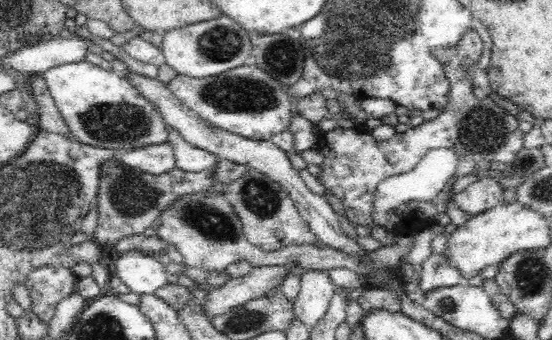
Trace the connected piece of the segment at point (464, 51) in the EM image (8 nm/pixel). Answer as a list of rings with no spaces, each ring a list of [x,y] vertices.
[[[468,29],[461,36],[456,46],[447,48],[447,51],[442,51],[439,59],[444,65],[447,79],[451,79],[451,81],[449,81],[448,102],[445,104],[441,115],[436,119],[425,120],[421,125],[417,125],[417,127],[413,127],[412,129],[410,128],[405,133],[396,133],[389,140],[374,139],[369,132],[361,128],[342,129],[339,126],[332,131],[321,134],[317,150],[325,156],[325,160],[320,165],[321,175],[318,177],[318,182],[340,199],[345,207],[354,210],[355,223],[369,228],[375,226],[371,213],[377,187],[389,177],[413,171],[423,160],[423,157],[433,149],[449,149],[458,156],[459,161],[456,175],[453,178],[454,181],[462,178],[463,175],[480,172],[477,166],[480,161],[498,161],[507,167],[513,164],[517,153],[523,148],[523,137],[525,136],[518,129],[518,119],[507,114],[502,107],[503,103],[497,104],[490,96],[487,96],[485,99],[479,99],[473,95],[473,86],[470,82],[470,79],[473,77],[470,77],[470,67],[473,62],[475,64],[478,62],[482,47],[483,42],[480,35],[475,30]]]

